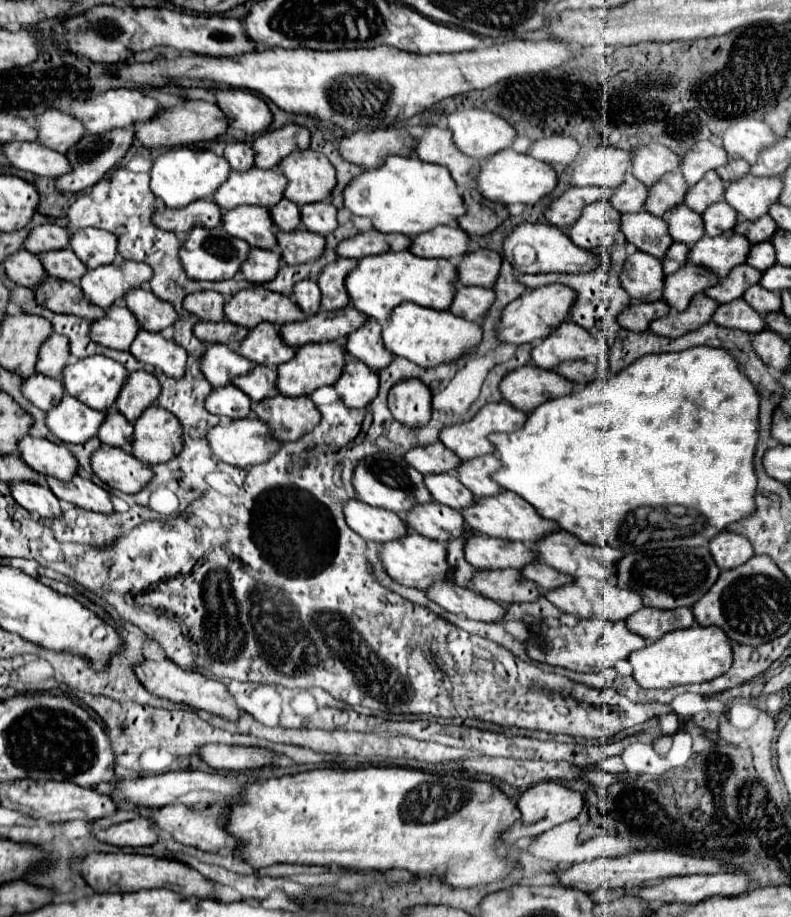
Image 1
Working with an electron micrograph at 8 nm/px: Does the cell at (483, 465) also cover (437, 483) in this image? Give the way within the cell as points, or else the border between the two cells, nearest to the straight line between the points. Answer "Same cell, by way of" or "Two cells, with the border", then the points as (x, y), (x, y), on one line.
Two cells, with the border (454, 473), (458, 477), (458, 480), (464, 486), (466, 486), (466, 488), (468, 488), (470, 492), (472, 492), (472, 494), (475, 496), (475, 499)

